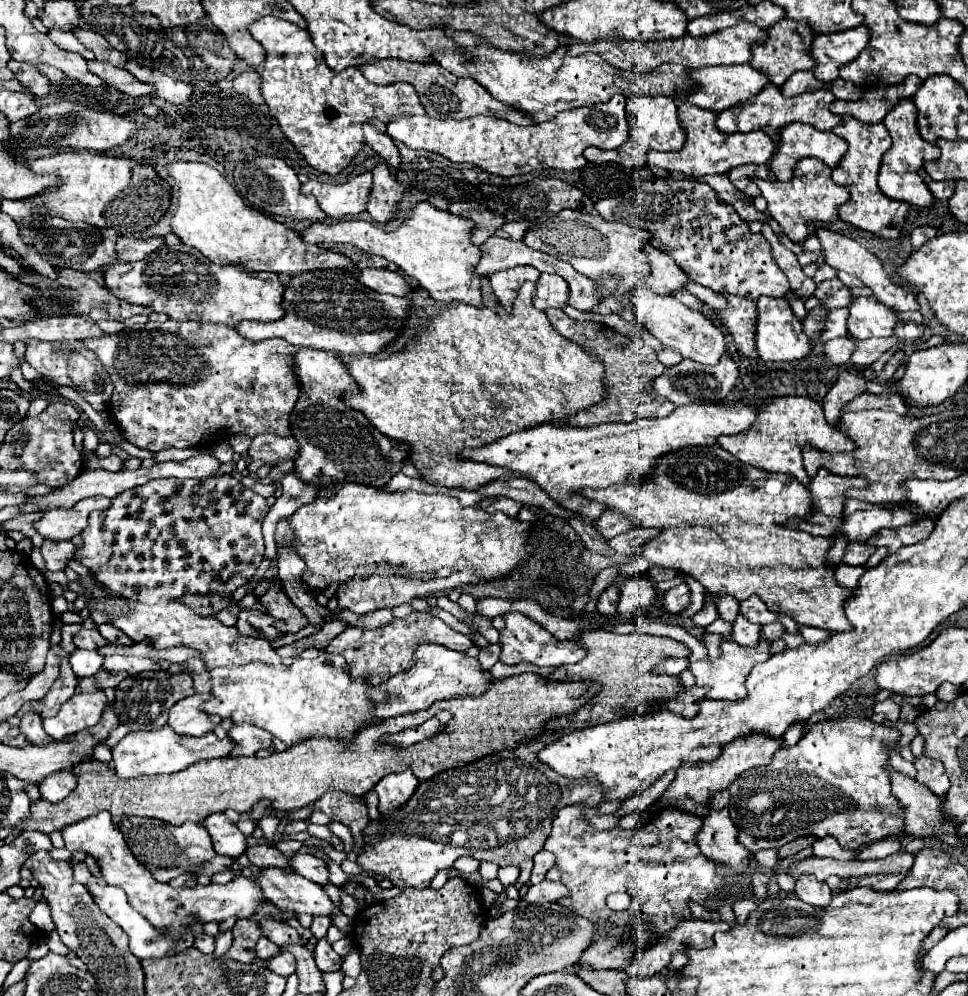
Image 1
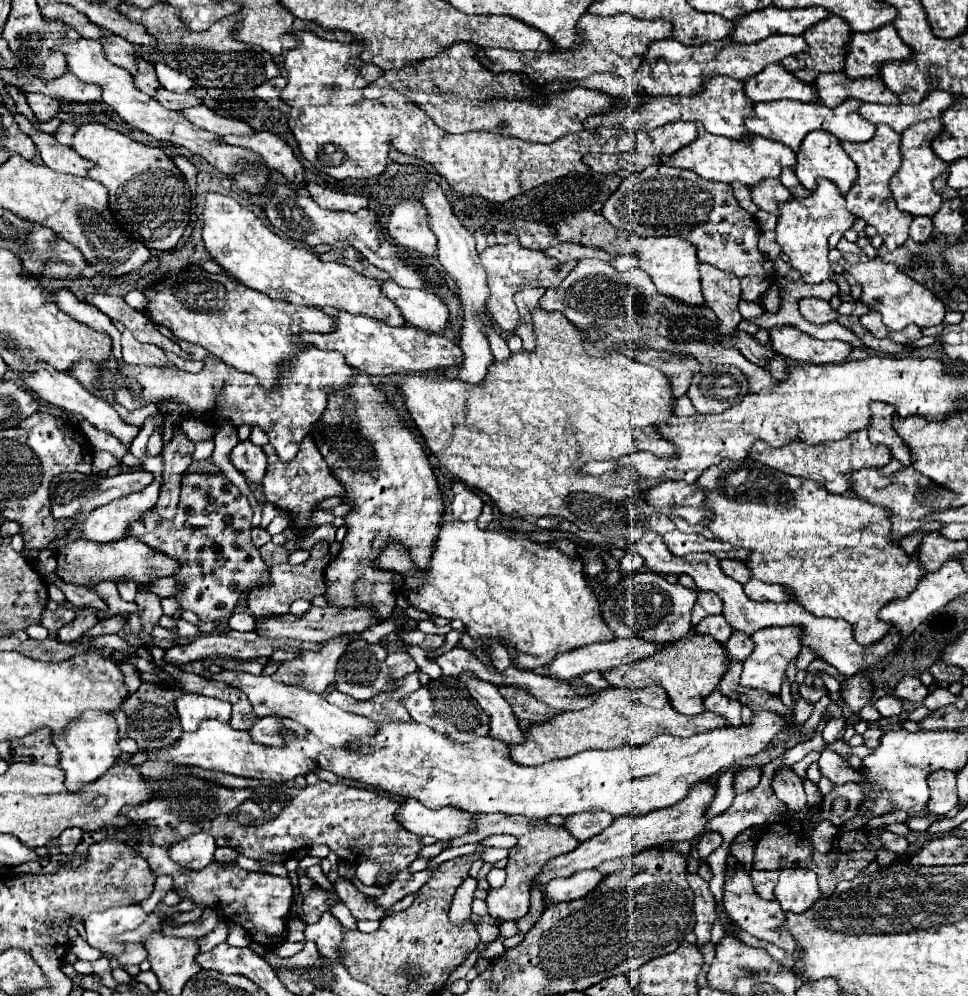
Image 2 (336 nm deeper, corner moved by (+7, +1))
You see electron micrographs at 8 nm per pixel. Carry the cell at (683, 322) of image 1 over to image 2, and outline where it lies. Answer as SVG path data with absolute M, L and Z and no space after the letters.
M510 239L506 245L486 247L480 253L480 261L482 261L482 267L486 269L488 287L490 287L490 297L486 301L486 311L492 317L492 321L498 323L500 329L506 331L506 333L512 333L516 323L520 321L516 305L514 305L514 293L518 289L524 289L524 287L544 287L544 289L558 287L576 265L574 259L562 263L558 259L546 257L542 251L526 249L516 239Z

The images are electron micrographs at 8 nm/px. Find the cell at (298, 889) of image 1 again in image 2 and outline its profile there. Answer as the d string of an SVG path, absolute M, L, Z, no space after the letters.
M326 911L326 915L322 915L318 923L308 925L304 933L308 941L314 941L318 945L318 951L322 955L338 961L336 947L340 945L340 939L342 939L342 925L338 923L336 917L332 917L332 913Z

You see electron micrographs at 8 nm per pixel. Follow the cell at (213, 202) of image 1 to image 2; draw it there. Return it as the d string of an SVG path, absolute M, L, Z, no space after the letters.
M208 193L204 203L204 247L212 259L224 267L238 283L262 291L272 299L290 301L296 305L310 305L320 309L340 307L354 315L368 315L384 319L388 325L406 325L400 309L380 293L382 281L358 275L342 263L324 263L310 249L296 247L296 243L272 233L252 211L242 207L236 199Z

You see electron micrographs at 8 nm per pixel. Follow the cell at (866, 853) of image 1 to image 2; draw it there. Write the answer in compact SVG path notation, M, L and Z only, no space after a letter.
M882 831L882 833L880 833L880 841L882 841L882 845L886 847L886 851L898 853L898 855L902 855L902 853L906 851L906 847L908 847L906 837L896 835L896 833L890 833L890 831Z

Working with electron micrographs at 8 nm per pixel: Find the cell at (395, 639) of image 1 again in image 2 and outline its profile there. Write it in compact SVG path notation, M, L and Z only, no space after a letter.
M389 653L385 661L387 665L392 667L392 673L396 679L416 673L418 670L417 664L407 653Z

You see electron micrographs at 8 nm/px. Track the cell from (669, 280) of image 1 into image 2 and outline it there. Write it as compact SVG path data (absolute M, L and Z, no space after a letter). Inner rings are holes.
M700 263L700 283L704 295L704 307L714 311L720 325L728 327L728 335L736 331L742 315L738 313L740 281L736 275L720 271L710 263ZM732 319L732 321L730 321Z

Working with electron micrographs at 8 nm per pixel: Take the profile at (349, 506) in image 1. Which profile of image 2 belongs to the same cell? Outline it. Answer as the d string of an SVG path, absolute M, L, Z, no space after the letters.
M442 521L428 569L418 569L408 555L408 547L398 541L388 541L374 565L402 575L402 591L416 609L446 619L460 619L474 639L486 635L514 647L512 655L520 669L544 667L562 651L612 639L612 631L604 627L600 605L586 583L584 565L578 557L568 557L560 549L544 547L530 539L512 539L494 531L482 531L476 521Z

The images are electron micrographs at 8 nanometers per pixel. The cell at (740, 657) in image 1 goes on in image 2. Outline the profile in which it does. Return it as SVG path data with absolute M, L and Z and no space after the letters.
M766 627L760 629L752 635L754 641L754 649L752 653L746 657L746 667L742 673L742 687L754 687L754 689L764 689L770 695L778 695L780 693L780 683L782 683L782 675L788 667L788 663L800 653L802 645L798 641L800 637L800 629L798 627Z

